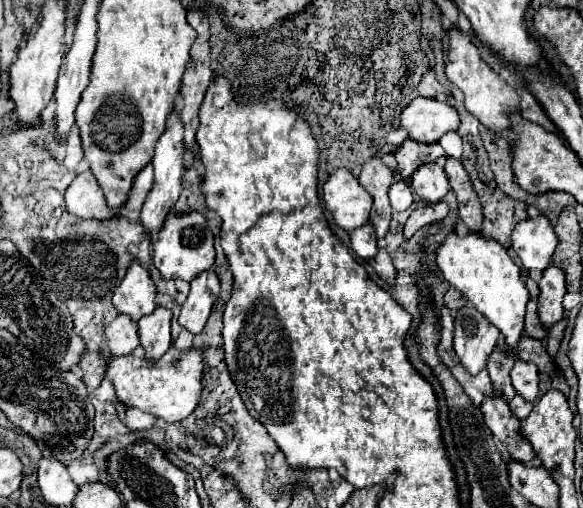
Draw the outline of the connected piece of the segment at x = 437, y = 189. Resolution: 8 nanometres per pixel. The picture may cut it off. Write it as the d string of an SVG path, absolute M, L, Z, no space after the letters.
M442 163L420 165L420 169L416 169L416 173L412 175L412 187L420 199L430 203L440 201L450 191Z

